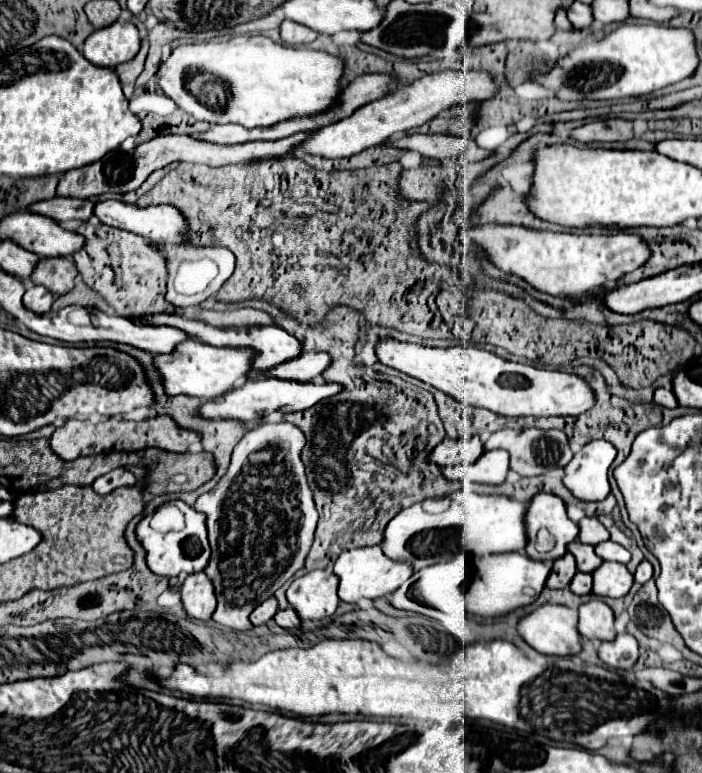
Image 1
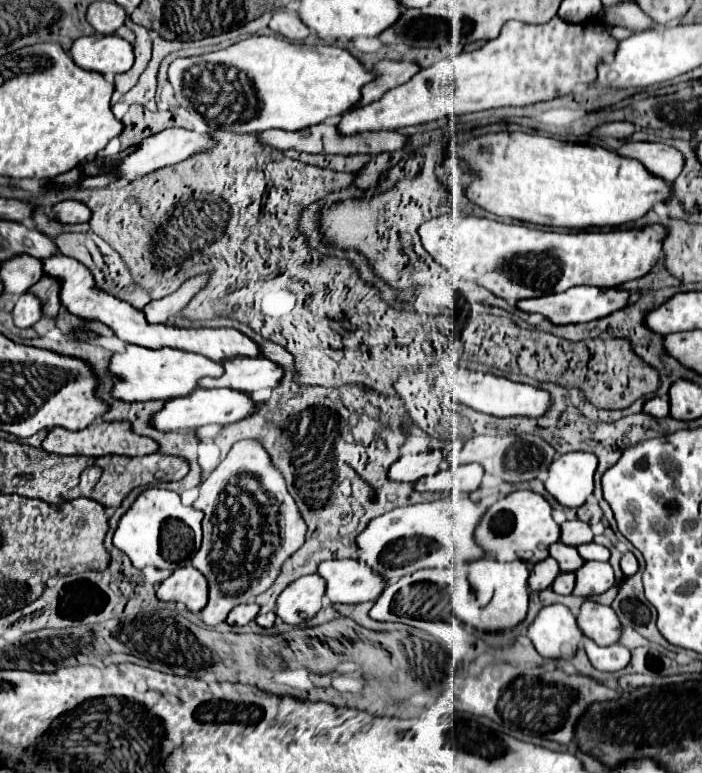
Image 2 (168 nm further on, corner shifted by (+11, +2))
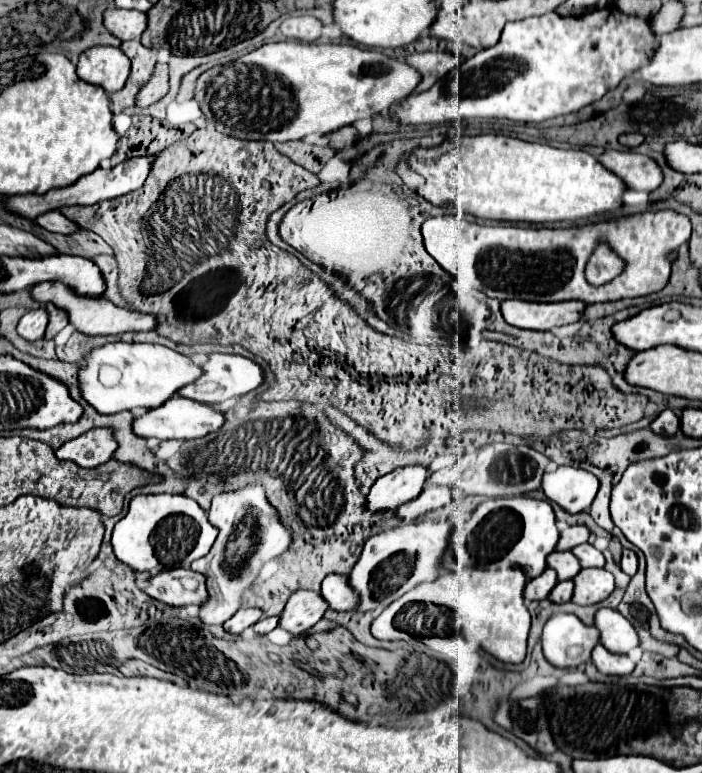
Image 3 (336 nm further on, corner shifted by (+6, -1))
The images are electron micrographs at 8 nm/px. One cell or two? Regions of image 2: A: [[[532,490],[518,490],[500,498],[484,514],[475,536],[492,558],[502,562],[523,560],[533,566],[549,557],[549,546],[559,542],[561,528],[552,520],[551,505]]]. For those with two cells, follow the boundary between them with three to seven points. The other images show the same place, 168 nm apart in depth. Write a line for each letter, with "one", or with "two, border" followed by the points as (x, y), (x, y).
A: one

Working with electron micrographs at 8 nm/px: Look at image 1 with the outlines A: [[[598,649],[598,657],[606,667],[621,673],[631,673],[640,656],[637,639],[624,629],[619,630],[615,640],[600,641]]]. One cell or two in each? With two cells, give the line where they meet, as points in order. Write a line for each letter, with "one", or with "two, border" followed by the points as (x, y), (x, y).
A: one

